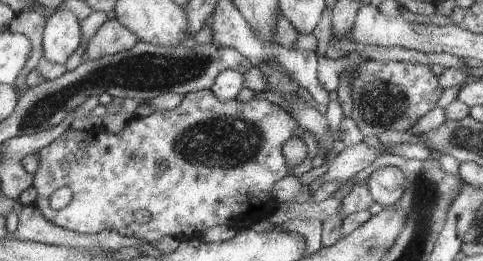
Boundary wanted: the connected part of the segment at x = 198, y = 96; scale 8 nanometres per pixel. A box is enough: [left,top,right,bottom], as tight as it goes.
[32,89,318,243]

